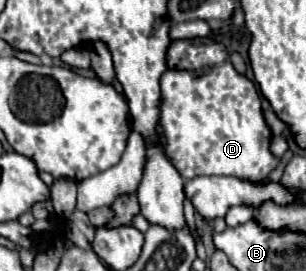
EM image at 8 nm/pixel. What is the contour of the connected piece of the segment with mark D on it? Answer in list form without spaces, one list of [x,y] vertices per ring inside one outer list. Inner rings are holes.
[[[223,62],[199,72],[167,70],[161,76],[161,126],[167,142],[167,156],[185,180],[201,176],[201,172],[205,172],[261,182],[279,166],[279,158],[269,150],[271,130],[263,118],[257,86],[247,76],[239,74],[231,62]]]

